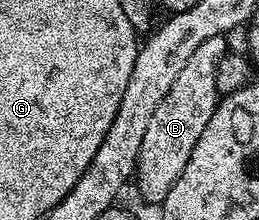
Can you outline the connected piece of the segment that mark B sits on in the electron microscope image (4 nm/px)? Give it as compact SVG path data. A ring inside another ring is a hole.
M211 38L191 54L182 72L178 72L170 92L166 92L162 104L158 104L154 111L146 136L142 136L142 152L138 152L134 186L140 189L141 196L148 202L164 203L178 176L182 176L182 168L186 168L186 160L190 160L190 152L194 152L194 144L198 144L198 136L202 136L202 128L206 128L206 124L210 124L210 116L214 116L216 104L222 97L216 87L216 65L226 53L222 43L220 38Z

